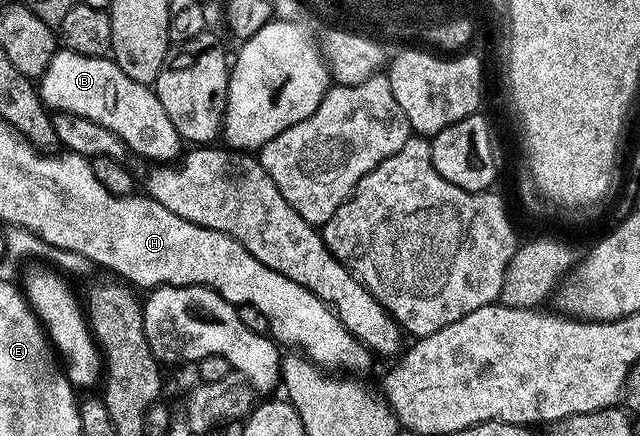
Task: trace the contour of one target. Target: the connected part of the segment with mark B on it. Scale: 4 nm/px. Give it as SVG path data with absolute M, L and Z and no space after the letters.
M59 50L40 78L40 95L47 109L71 112L73 116L94 120L119 136L131 153L154 160L150 162L174 162L179 159L178 131L176 126L172 126L168 114L164 114L164 106L160 106L160 98L156 98L153 87L132 82L132 78L128 78L128 74L124 74L113 59Z

